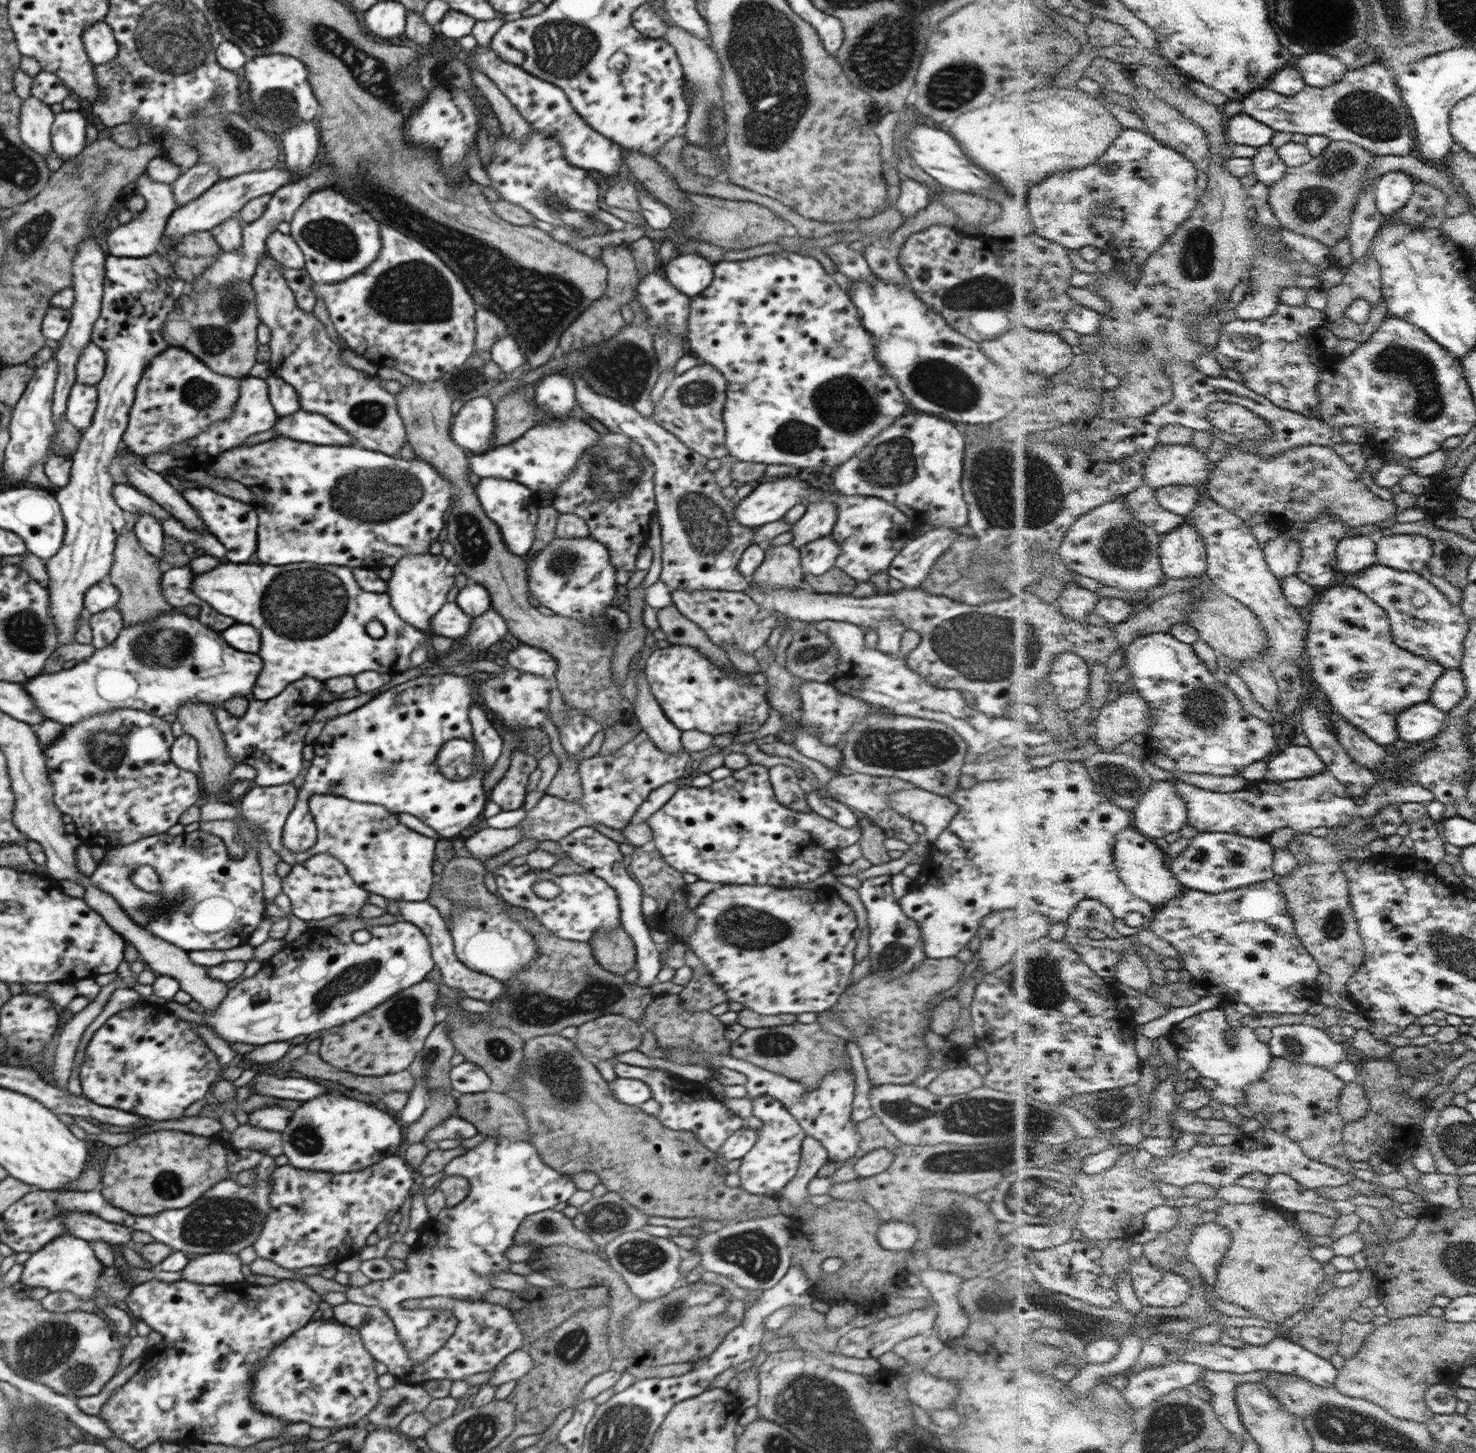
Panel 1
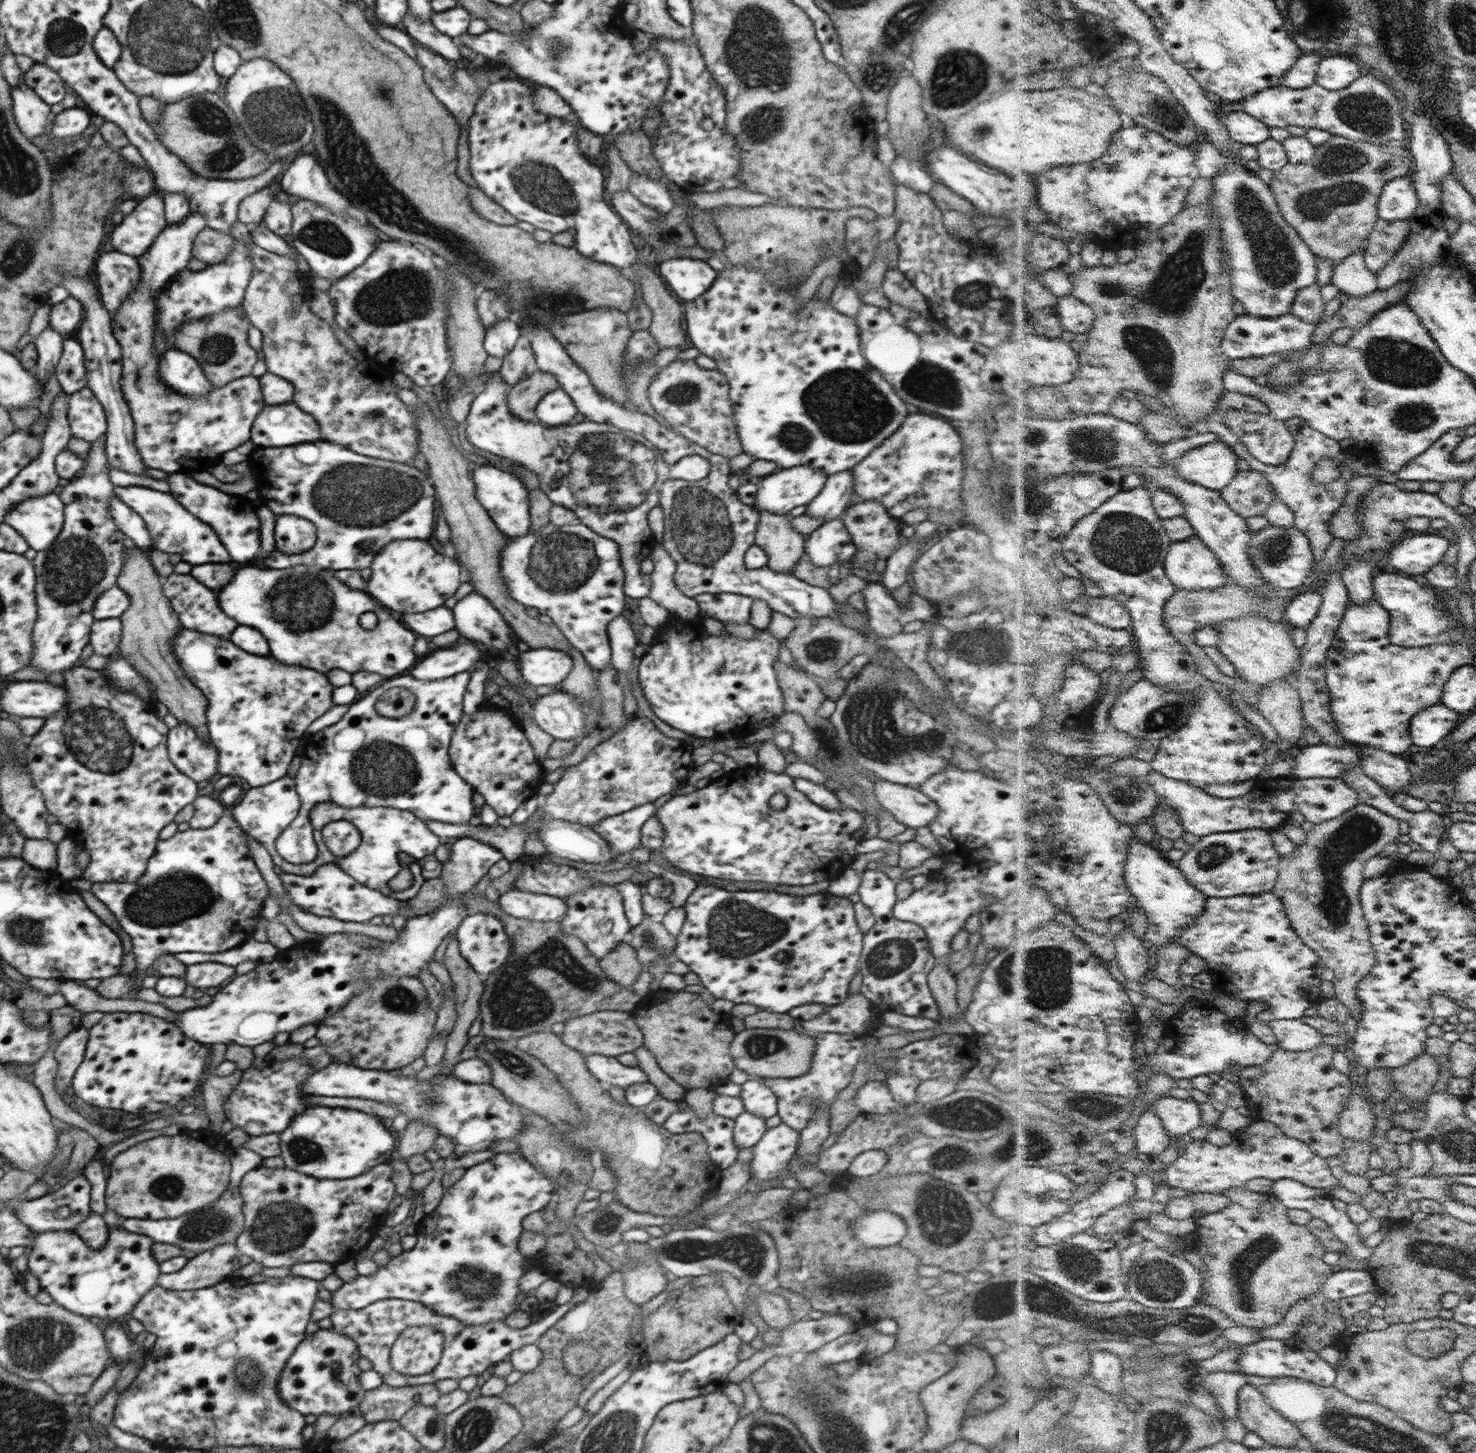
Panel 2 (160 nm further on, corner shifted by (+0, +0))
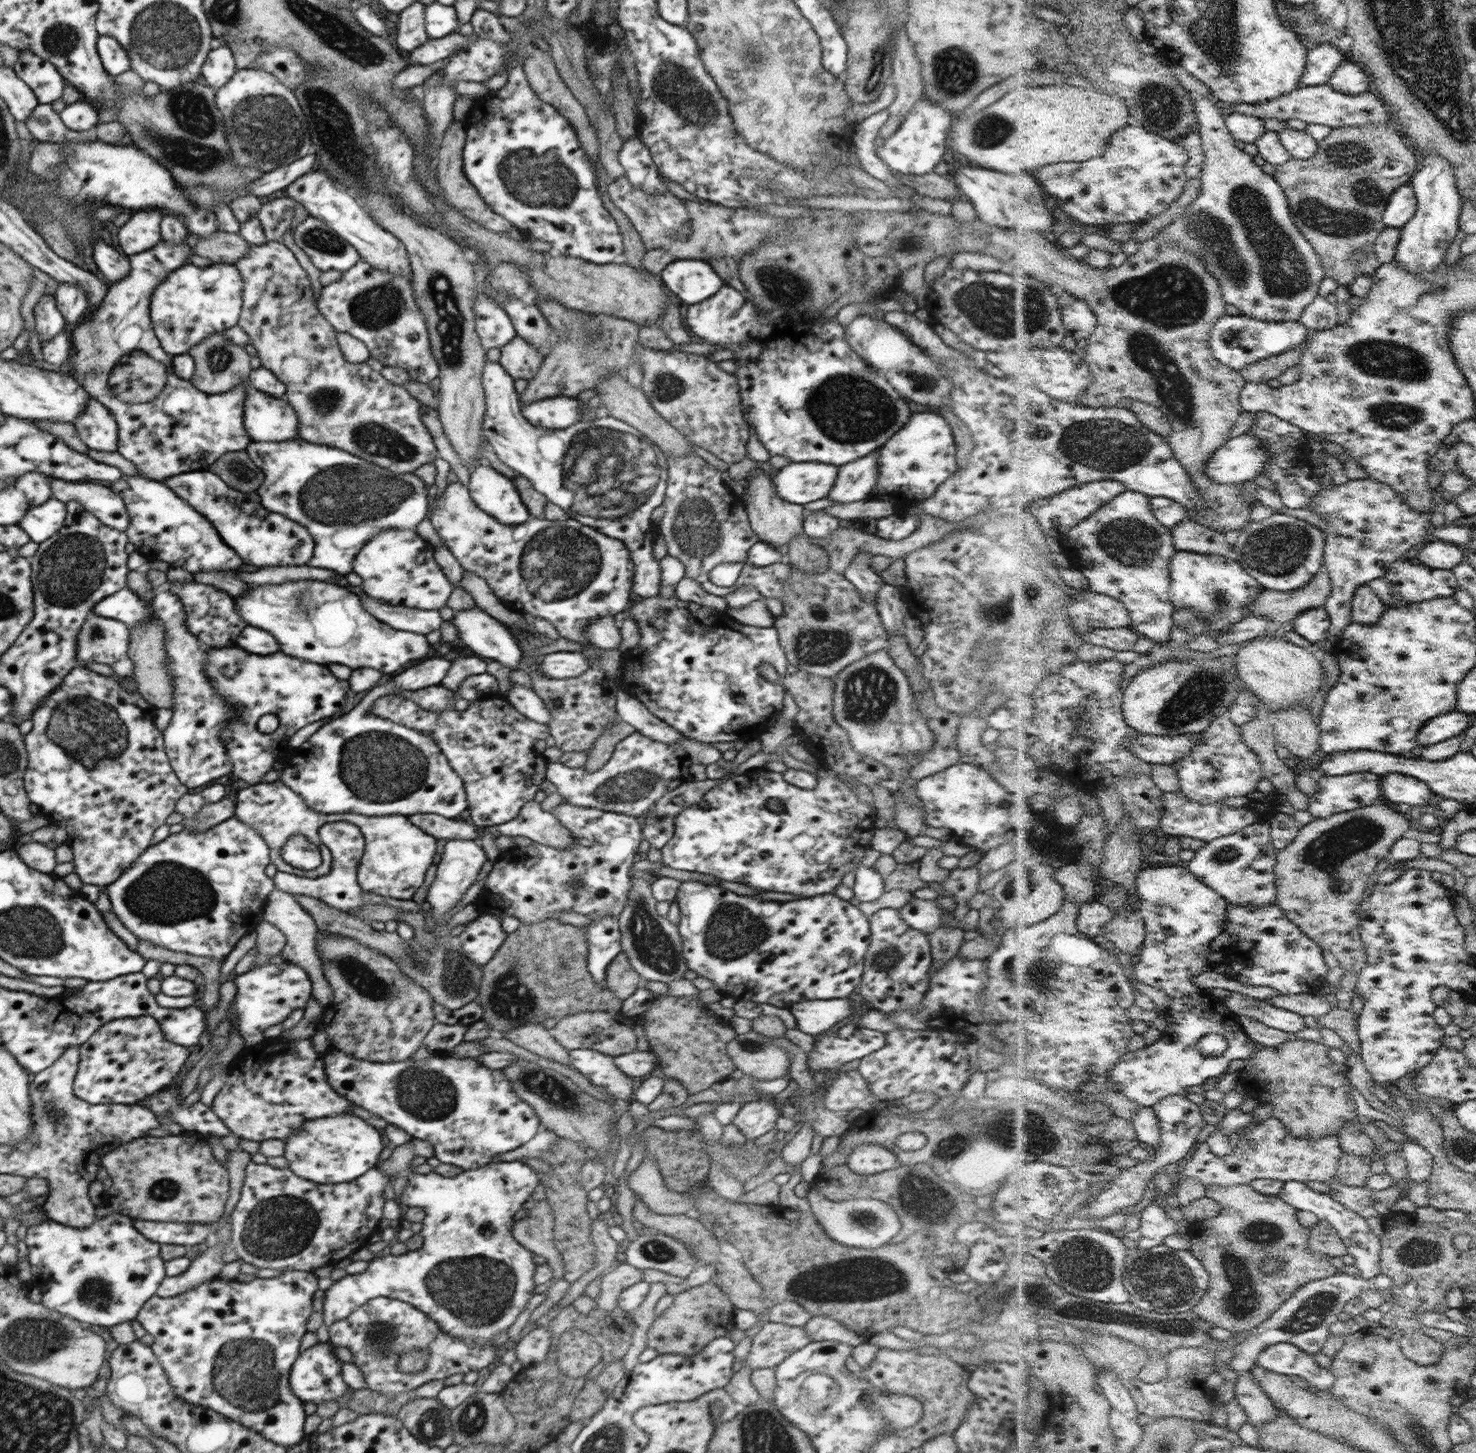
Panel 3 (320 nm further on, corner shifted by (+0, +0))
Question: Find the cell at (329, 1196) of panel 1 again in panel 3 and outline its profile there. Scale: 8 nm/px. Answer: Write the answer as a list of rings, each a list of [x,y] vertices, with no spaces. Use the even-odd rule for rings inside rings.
[[[267,1164],[246,1166],[242,1195],[231,1214],[231,1244],[238,1260],[258,1269],[314,1272],[316,1269],[336,1264],[349,1257],[363,1245],[367,1245],[374,1232],[379,1231],[382,1207],[385,1204],[383,1191],[391,1181],[380,1168],[372,1168],[351,1182],[338,1185],[314,1184],[298,1178],[287,1169],[272,1168]]]

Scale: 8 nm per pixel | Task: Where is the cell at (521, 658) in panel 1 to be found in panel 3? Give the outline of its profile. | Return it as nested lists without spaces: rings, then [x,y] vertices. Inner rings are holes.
[[[552,652],[537,663],[540,674],[554,680],[574,679],[590,669],[590,660],[582,652]]]

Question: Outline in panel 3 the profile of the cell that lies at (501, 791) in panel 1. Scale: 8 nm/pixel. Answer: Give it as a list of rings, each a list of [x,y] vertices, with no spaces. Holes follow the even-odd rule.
[[[393,692],[376,700],[370,712],[434,739],[451,768],[462,779],[470,810],[468,821],[479,828],[514,820],[547,779],[549,762],[536,750],[536,742],[547,738],[548,726],[528,720],[500,695],[475,699],[463,712],[456,709],[430,712],[417,707],[405,693]]]

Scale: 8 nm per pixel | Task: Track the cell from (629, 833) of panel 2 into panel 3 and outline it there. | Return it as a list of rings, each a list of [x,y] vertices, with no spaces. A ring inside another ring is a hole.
[[[570,803],[559,804],[551,813],[570,831],[573,843],[565,849],[557,849],[532,841],[528,846],[514,846],[502,851],[497,861],[485,871],[485,882],[476,900],[481,915],[493,915],[500,920],[504,916],[514,917],[520,921],[520,926],[558,919],[558,915],[563,912],[579,912],[598,917],[611,914],[618,918],[627,903],[632,864],[643,839],[641,819]]]

